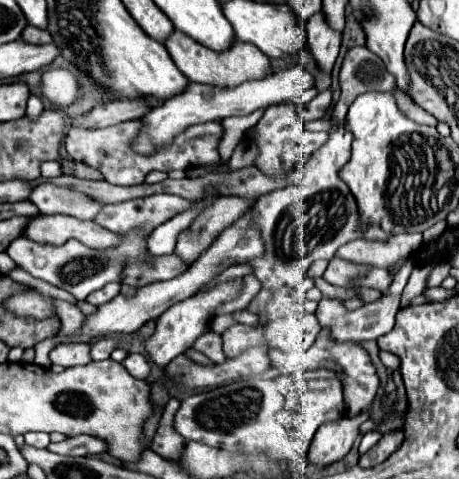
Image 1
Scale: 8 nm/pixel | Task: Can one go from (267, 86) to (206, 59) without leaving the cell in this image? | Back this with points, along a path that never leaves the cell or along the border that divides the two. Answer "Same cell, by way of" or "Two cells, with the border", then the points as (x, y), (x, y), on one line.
Two cells, with the border (189, 82), (205, 83), (208, 85), (224, 87), (235, 87), (237, 84), (250, 81), (250, 79), (262, 79), (262, 77), (267, 77), (272, 72)

